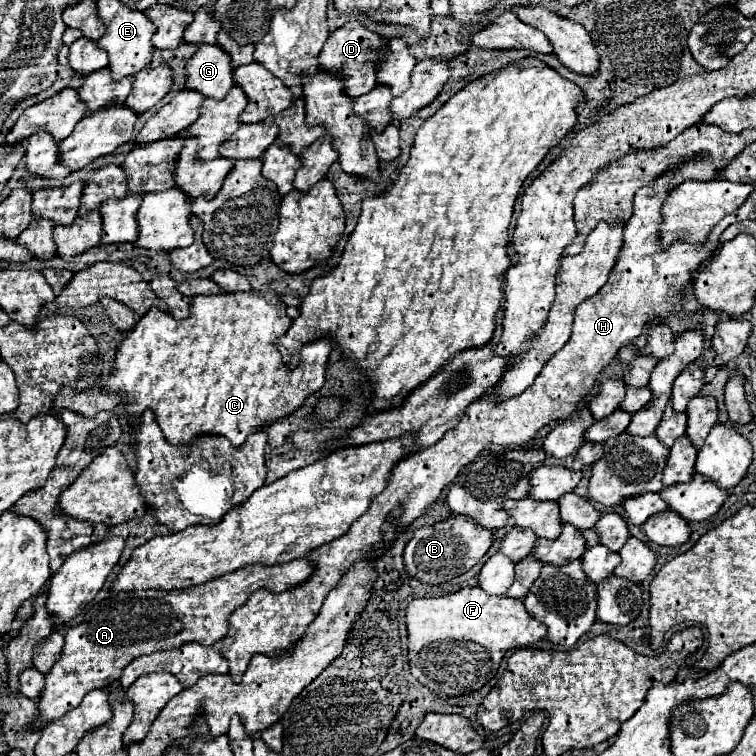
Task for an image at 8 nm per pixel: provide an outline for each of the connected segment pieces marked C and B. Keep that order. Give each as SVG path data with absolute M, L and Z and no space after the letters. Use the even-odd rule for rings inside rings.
M256 292L194 296L190 312L190 318L176 320L158 308L150 308L120 344L112 364L112 374L104 388L108 392L126 394L126 416L132 426L136 426L142 412L150 408L170 444L190 444L198 436L216 434L226 436L232 446L240 446L250 432L258 432L272 420L292 414L310 394L322 388L324 368L332 352L332 340L324 338L306 344L302 348L300 366L296 370L288 370L276 348L276 340L280 332L288 330L290 318L278 312L276 306Z
M450 516L442 522L432 526L422 526L414 532L412 540L404 548L404 566L406 572L426 584L442 584L448 582L464 572L468 572L480 558L488 552L494 542L492 530L484 530L480 524L464 518L464 516Z

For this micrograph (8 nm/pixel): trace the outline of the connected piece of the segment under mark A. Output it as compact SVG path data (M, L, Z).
M300 558L288 564L240 568L184 592L120 592L116 594L116 598L108 596L106 600L88 606L84 612L84 622L66 632L64 652L54 664L52 672L46 674L46 688L38 702L40 716L34 728L40 730L50 720L64 716L68 710L76 708L88 692L96 688L108 688L120 678L120 672L138 656L158 650L174 650L188 642L198 642L202 646L216 644L228 632L230 614L240 608L252 592L268 588L270 592L280 594L300 586L300 582L306 582L312 572L312 562L308 558Z

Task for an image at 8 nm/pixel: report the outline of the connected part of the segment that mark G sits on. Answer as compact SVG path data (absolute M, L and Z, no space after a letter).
M204 44L186 62L186 90L222 100L232 88L232 72L230 56L216 44Z

